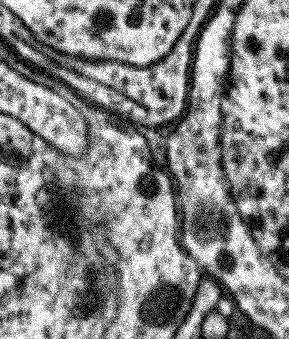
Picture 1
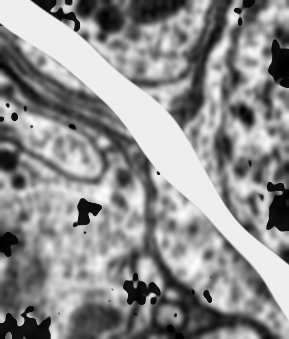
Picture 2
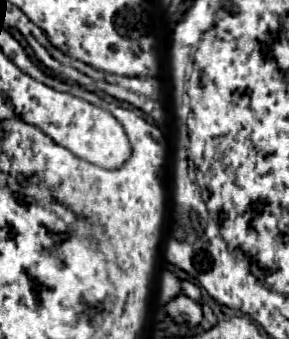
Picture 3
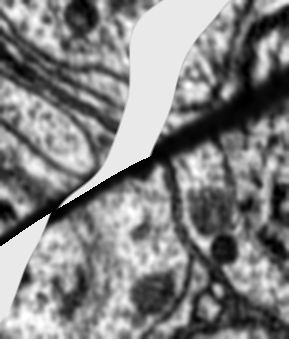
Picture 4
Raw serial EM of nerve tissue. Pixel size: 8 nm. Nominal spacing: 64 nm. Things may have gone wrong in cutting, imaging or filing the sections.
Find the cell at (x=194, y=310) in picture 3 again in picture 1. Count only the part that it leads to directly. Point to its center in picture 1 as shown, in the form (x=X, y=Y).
(x=215, y=328)

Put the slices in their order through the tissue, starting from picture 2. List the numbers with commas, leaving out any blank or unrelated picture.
2, 3, 4, 1

